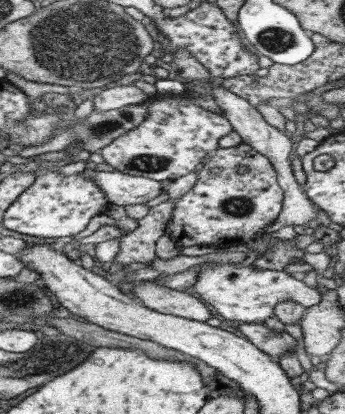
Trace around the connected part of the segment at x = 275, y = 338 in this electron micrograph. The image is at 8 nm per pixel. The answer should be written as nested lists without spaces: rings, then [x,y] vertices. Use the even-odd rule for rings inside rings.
[[[240,323],[238,332],[257,350],[272,358],[279,358],[285,352],[295,351],[296,341],[292,336],[286,332],[274,333],[261,323]]]

